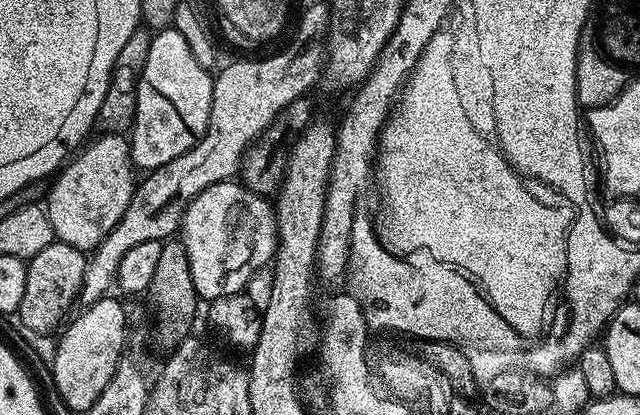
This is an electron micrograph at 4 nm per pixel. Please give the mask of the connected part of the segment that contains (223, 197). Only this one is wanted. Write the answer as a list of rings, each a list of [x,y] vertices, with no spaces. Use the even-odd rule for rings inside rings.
[[[232,179],[205,187],[201,195],[191,200],[183,216],[181,240],[189,251],[189,271],[193,271],[195,292],[204,302],[212,303],[240,292],[239,241],[255,241],[243,253],[247,271],[258,271],[272,264],[279,247],[279,225],[268,198]]]

